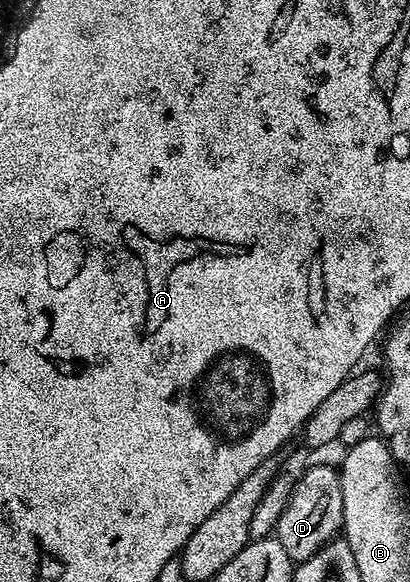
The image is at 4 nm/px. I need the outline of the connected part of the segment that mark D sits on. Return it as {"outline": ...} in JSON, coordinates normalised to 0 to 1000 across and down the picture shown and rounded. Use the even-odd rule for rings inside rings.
{"outline":[[[810,802],[744,804],[746,811],[724,818],[712,861],[693,875],[678,897],[673,923],[693,936],[693,950],[720,967],[732,969],[761,950],[771,950],[834,912],[839,854],[834,852],[834,818]]]}

